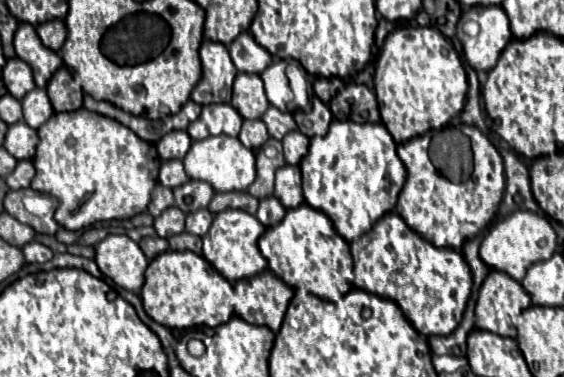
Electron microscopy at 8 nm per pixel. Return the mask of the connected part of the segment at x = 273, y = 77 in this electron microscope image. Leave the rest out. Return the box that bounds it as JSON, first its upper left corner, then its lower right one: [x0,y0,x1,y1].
[260,60,294,112]

